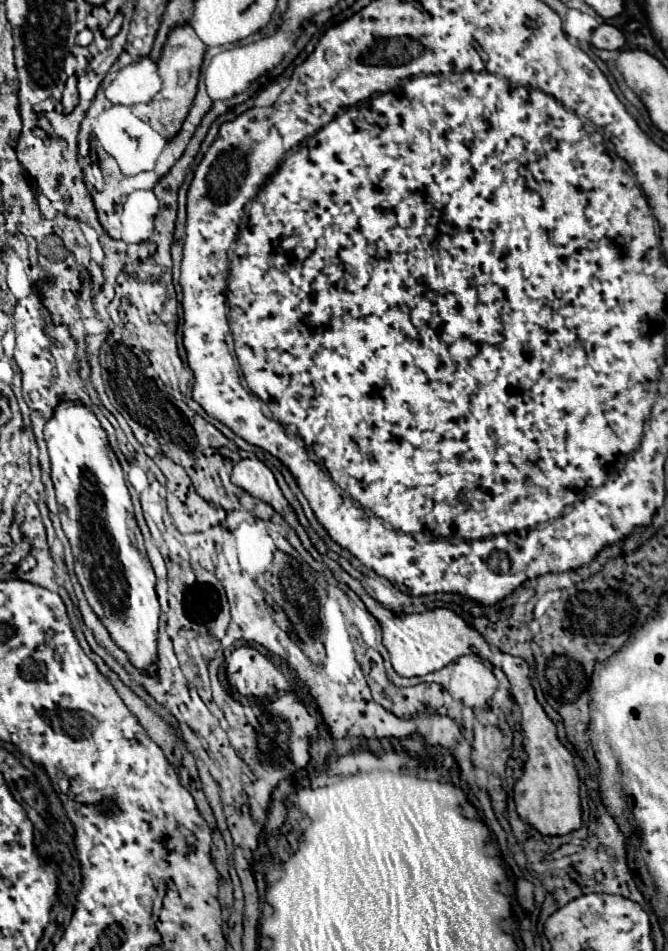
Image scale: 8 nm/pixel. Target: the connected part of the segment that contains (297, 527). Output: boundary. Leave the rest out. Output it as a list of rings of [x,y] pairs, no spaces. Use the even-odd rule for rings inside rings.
[[[254,457],[254,459],[242,459],[242,461],[234,467],[234,471],[232,471],[232,475],[230,475],[230,481],[232,481],[234,485],[238,485],[240,489],[244,489],[246,493],[250,493],[252,497],[256,497],[256,499],[260,499],[260,501],[272,505],[274,511],[280,513],[280,515],[284,517],[284,521],[296,531],[296,535],[300,537],[302,545],[304,545],[310,553],[316,553],[314,547],[312,547],[312,543],[310,543],[310,539],[308,539],[308,533],[306,533],[304,527],[298,523],[294,509],[292,509],[290,503],[284,499],[284,495],[282,495],[278,483],[276,483],[272,471],[270,471],[262,461],[258,461],[256,457]]]

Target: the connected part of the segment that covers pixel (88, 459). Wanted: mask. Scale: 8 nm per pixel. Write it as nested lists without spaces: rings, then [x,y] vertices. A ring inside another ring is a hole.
[[[62,401],[46,423],[44,437],[52,463],[58,517],[72,547],[78,583],[92,611],[112,635],[112,641],[128,655],[136,669],[154,677],[158,671],[156,639],[160,617],[154,591],[156,575],[134,519],[122,467],[98,419],[82,403]]]

